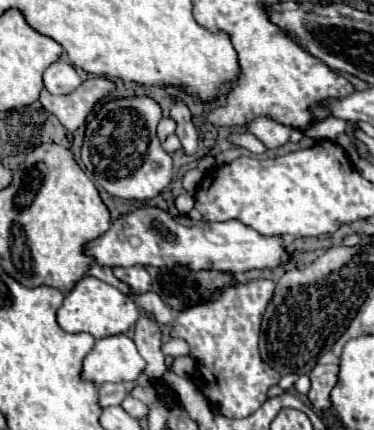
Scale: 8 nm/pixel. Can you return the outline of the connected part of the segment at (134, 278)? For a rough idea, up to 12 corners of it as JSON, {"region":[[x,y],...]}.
{"region":[[143,266],[113,268],[133,294],[151,290],[149,272]]}

